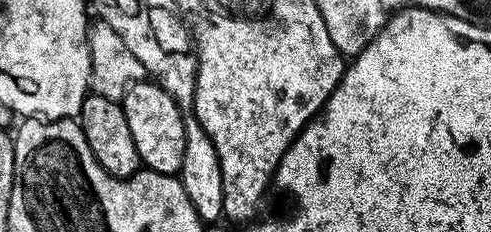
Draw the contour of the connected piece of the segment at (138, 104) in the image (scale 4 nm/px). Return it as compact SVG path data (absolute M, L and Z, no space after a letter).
M154 81L135 83L125 93L122 106L126 113L126 121L130 121L130 134L134 137L134 145L138 145L141 164L149 171L157 171L163 175L179 176L186 137L184 136L185 112Z

